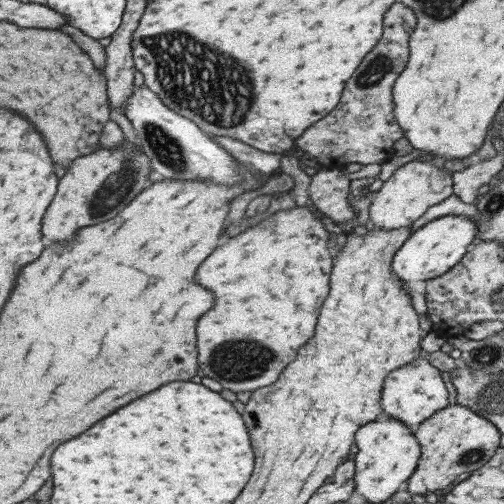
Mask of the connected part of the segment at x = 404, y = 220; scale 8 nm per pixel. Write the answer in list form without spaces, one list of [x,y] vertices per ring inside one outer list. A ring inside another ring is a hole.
[[[412,160],[399,167],[372,196],[369,218],[376,228],[392,230],[410,227],[430,207],[453,194],[453,167],[438,168],[432,160]]]

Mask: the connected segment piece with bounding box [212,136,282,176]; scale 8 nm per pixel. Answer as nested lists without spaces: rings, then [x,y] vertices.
[[[212,136],[214,142],[217,142],[226,152],[235,156],[241,164],[250,165],[256,168],[260,173],[266,175],[278,175],[281,172],[280,161],[281,153],[267,153],[250,145],[232,142],[232,138],[226,136]]]

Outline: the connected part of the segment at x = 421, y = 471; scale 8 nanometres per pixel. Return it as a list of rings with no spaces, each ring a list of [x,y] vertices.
[[[456,403],[427,418],[413,435],[421,446],[421,457],[404,487],[412,495],[425,495],[452,484],[460,474],[470,474],[484,466],[500,446],[501,431],[487,418],[474,414],[471,408]]]

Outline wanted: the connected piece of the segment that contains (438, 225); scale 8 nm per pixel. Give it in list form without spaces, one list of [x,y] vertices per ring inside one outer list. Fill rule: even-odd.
[[[466,215],[441,216],[427,222],[416,232],[413,232],[406,243],[392,258],[392,272],[403,282],[429,281],[440,278],[448,270],[461,262],[470,248],[475,244],[477,224]]]

